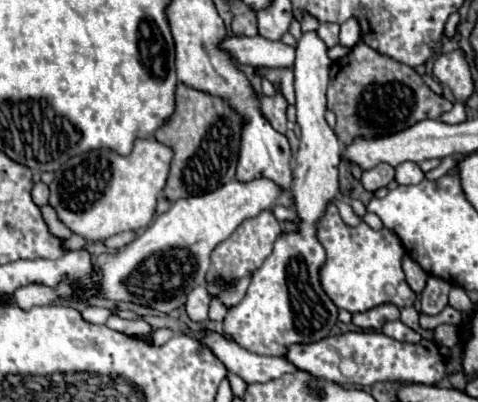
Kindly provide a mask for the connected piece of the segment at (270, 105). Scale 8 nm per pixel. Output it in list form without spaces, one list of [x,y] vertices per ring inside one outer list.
[[[280,93],[276,97],[264,97],[260,103],[262,115],[278,133],[286,133],[286,107],[288,103]]]

